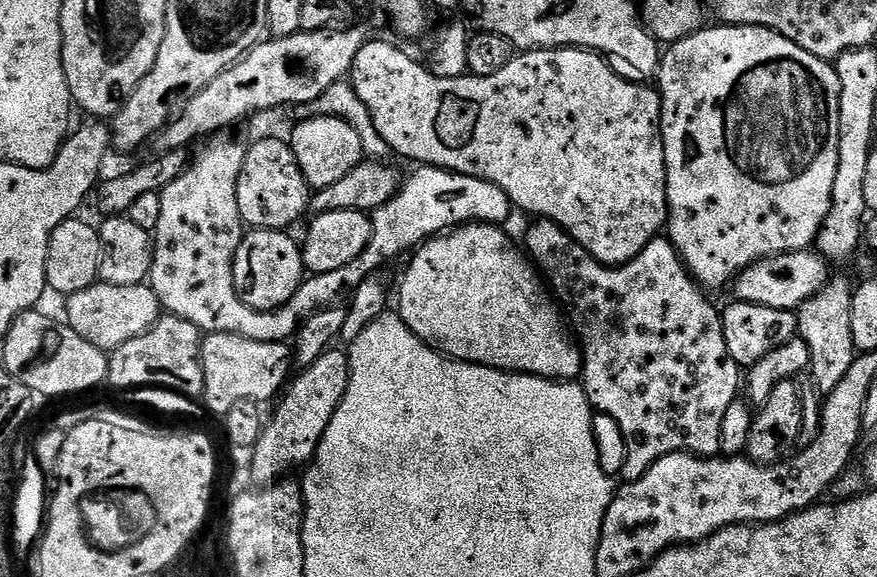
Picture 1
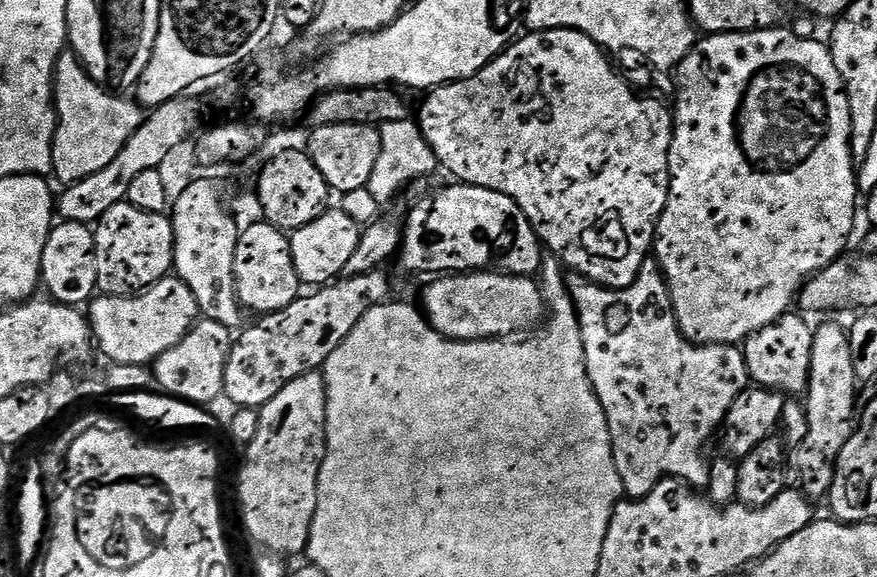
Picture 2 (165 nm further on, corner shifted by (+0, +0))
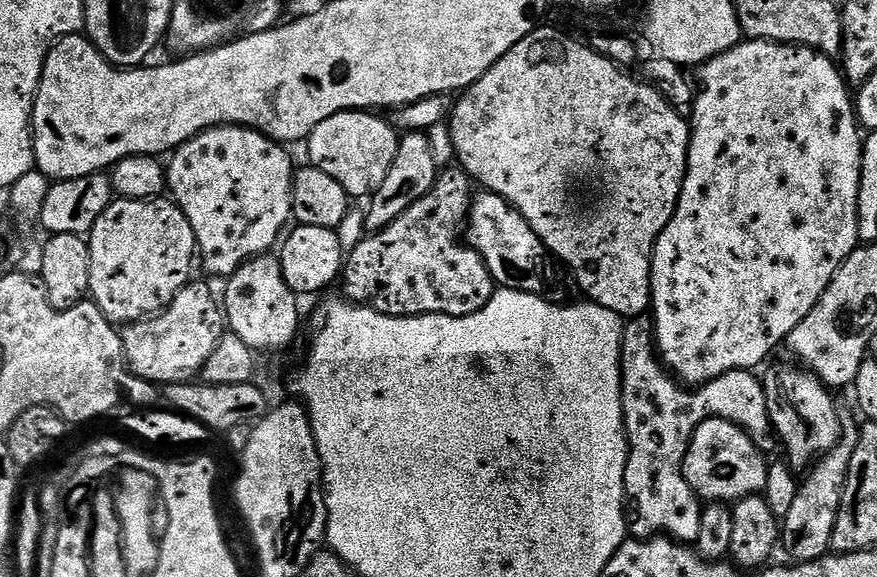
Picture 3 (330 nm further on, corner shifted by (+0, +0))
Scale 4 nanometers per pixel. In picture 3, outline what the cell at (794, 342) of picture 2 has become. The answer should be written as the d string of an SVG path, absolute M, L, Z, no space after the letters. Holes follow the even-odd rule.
M776 364L768 373L763 373L762 379L772 432L784 443L788 467L804 474L837 444L842 425L832 401L833 393L807 368L792 364Z

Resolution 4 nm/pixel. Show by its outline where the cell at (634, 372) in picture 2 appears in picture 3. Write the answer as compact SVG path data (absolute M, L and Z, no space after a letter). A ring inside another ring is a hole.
M647 315L629 319L624 325L624 337L620 343L620 382L622 384L622 410L624 432L628 435L628 461L624 479L624 499L629 533L637 540L651 540L663 534L665 537L691 545L698 538L698 522L702 511L696 491L684 477L684 459L694 430L702 422L720 416L744 428L752 439L764 442L772 432L768 403L764 393L764 381L755 371L727 372L710 382L688 387L680 383L664 367L656 350L654 325Z

